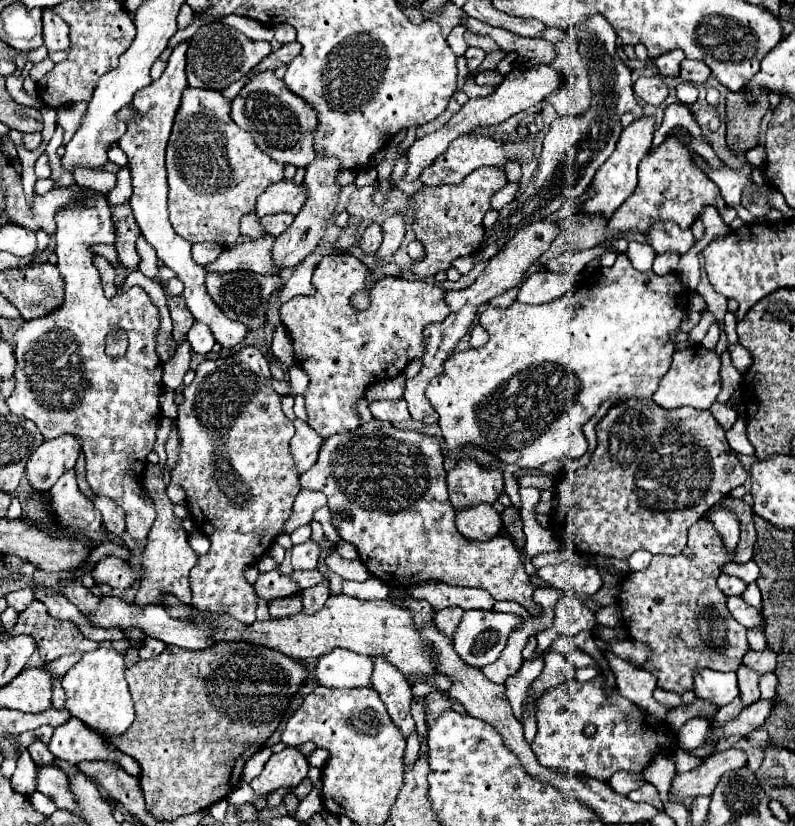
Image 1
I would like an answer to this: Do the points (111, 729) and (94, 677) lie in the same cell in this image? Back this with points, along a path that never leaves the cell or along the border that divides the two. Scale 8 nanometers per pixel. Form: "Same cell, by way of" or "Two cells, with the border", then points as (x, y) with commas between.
Same cell, by way of (103, 704)

